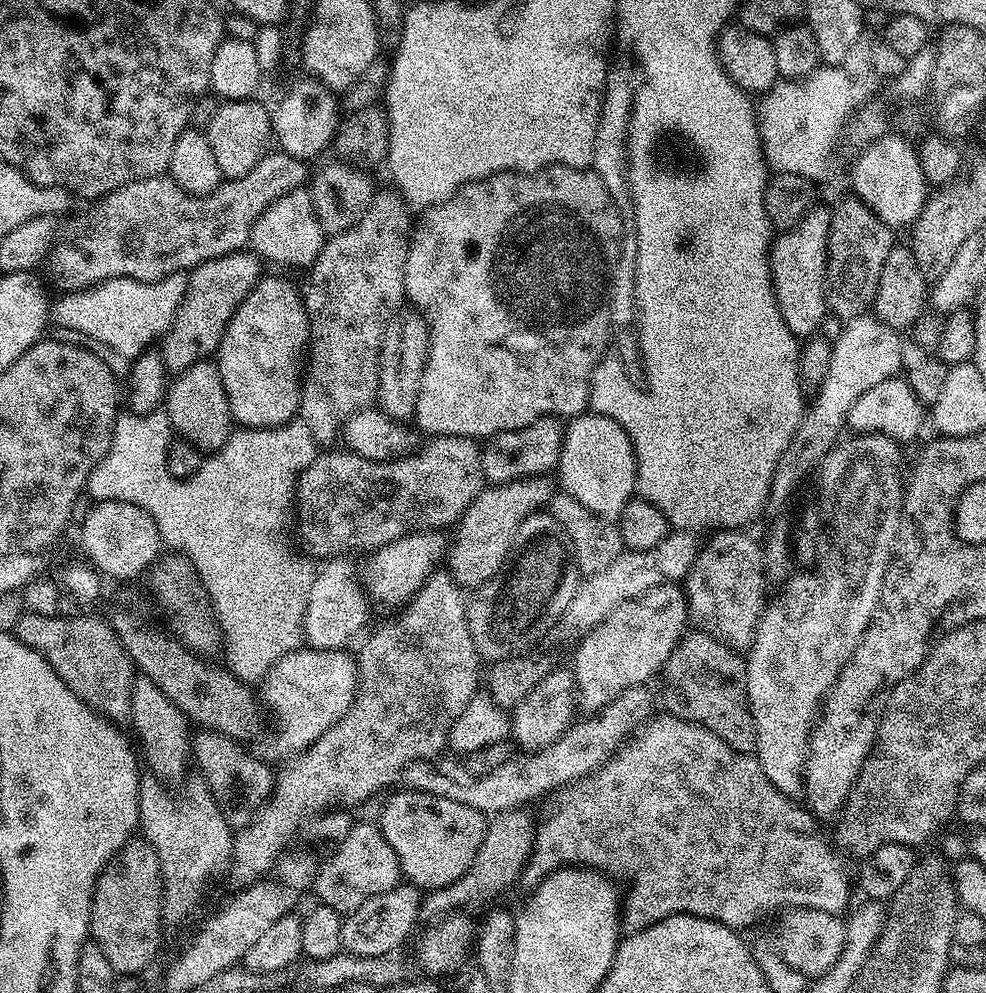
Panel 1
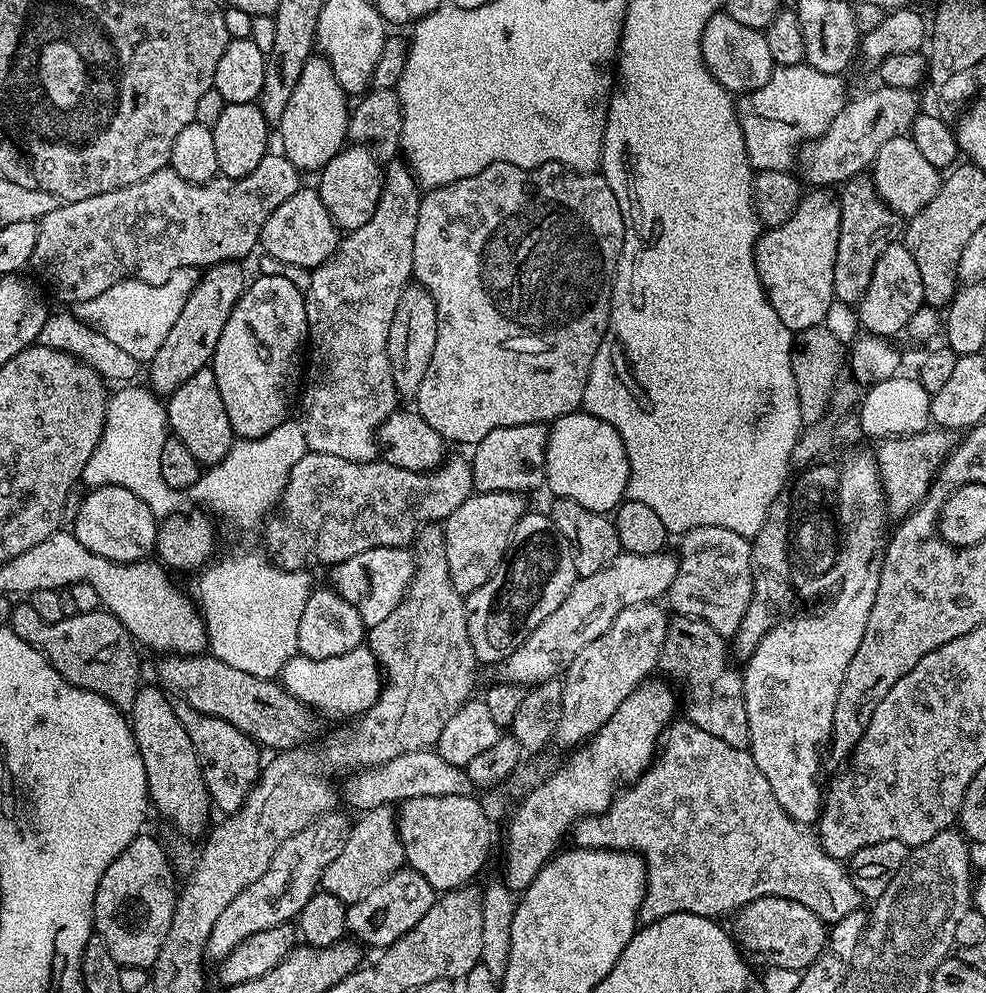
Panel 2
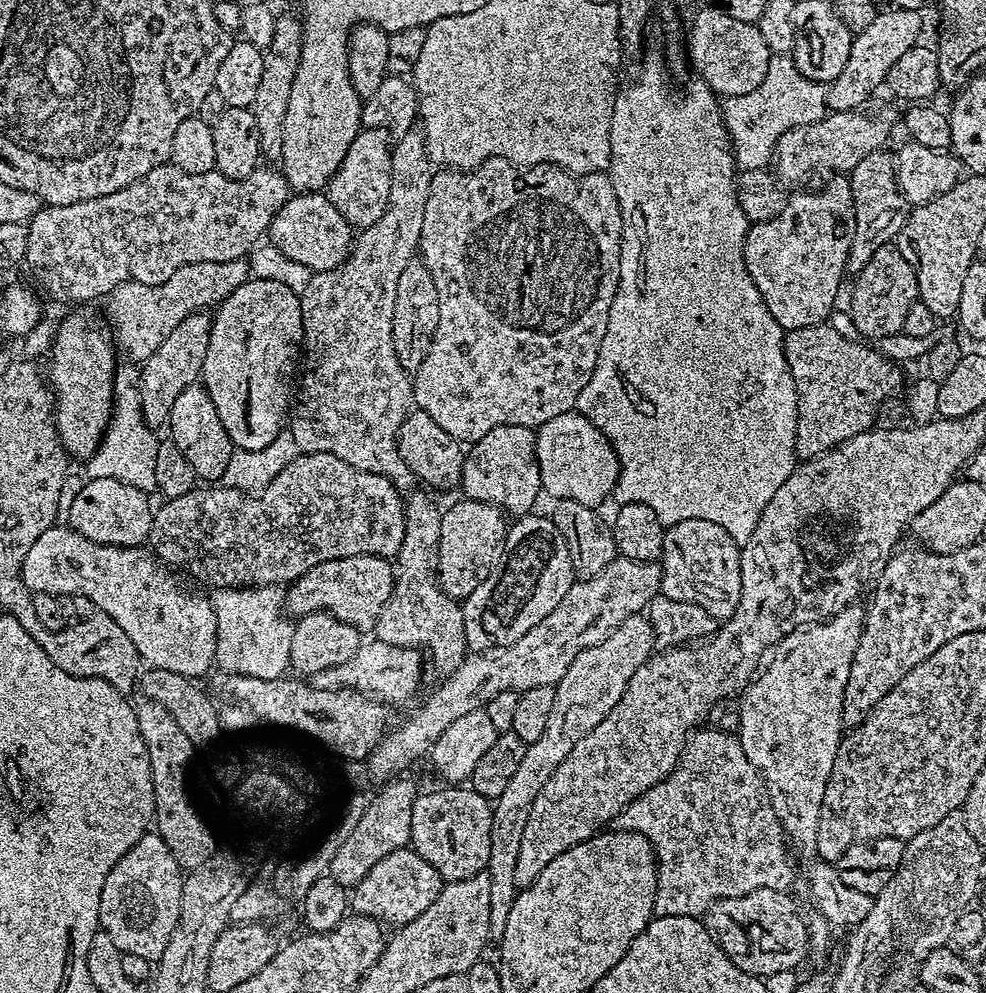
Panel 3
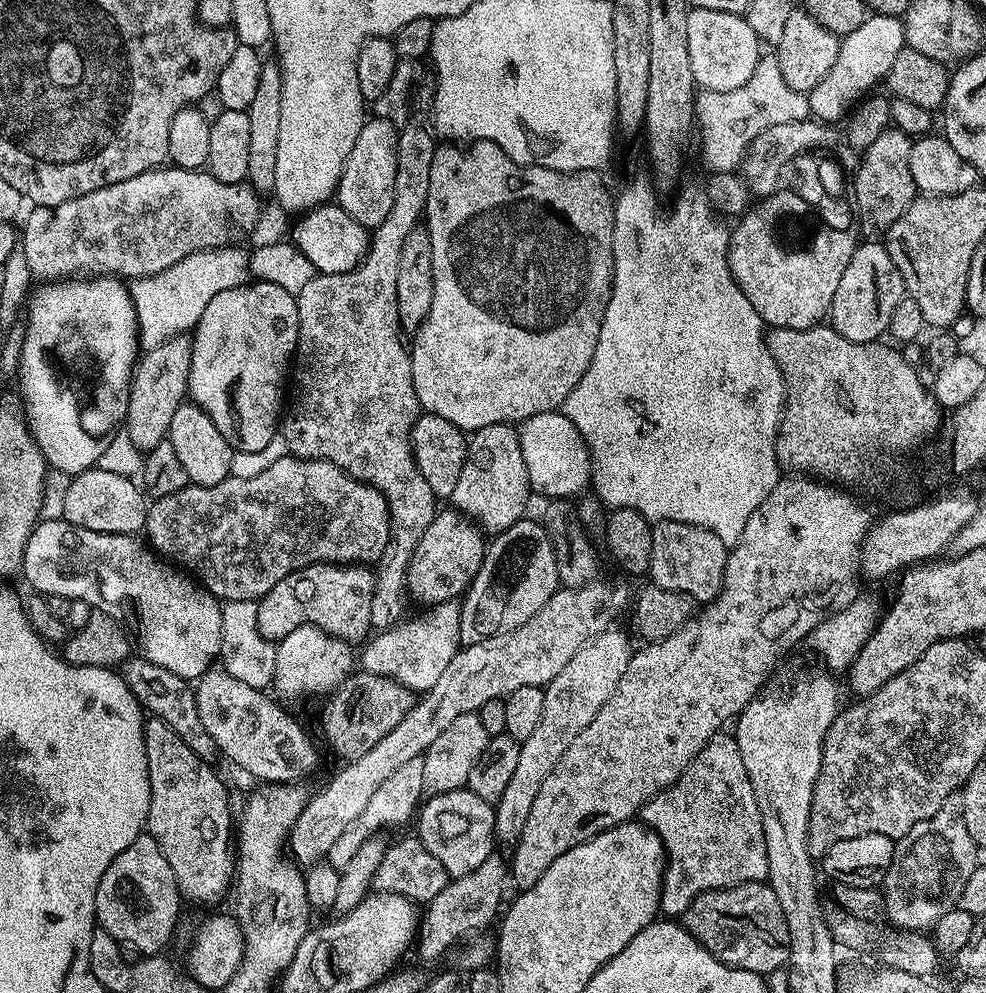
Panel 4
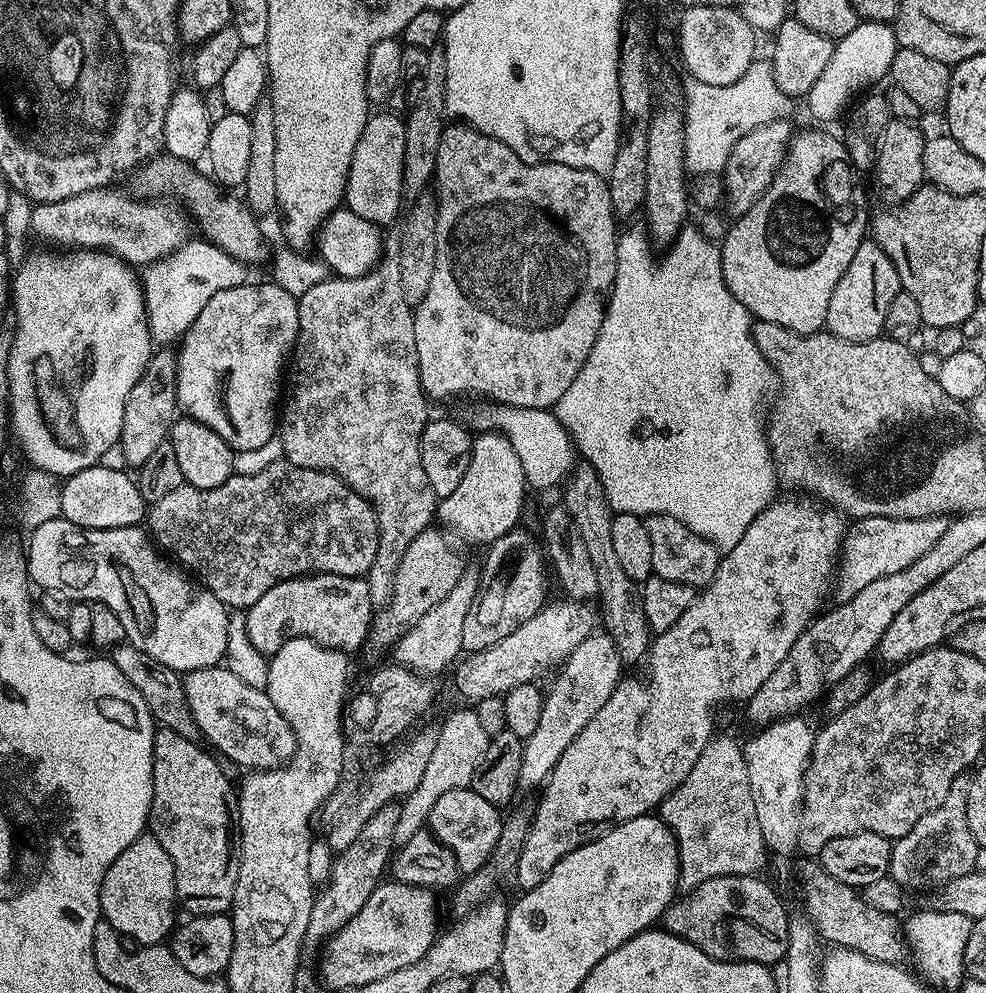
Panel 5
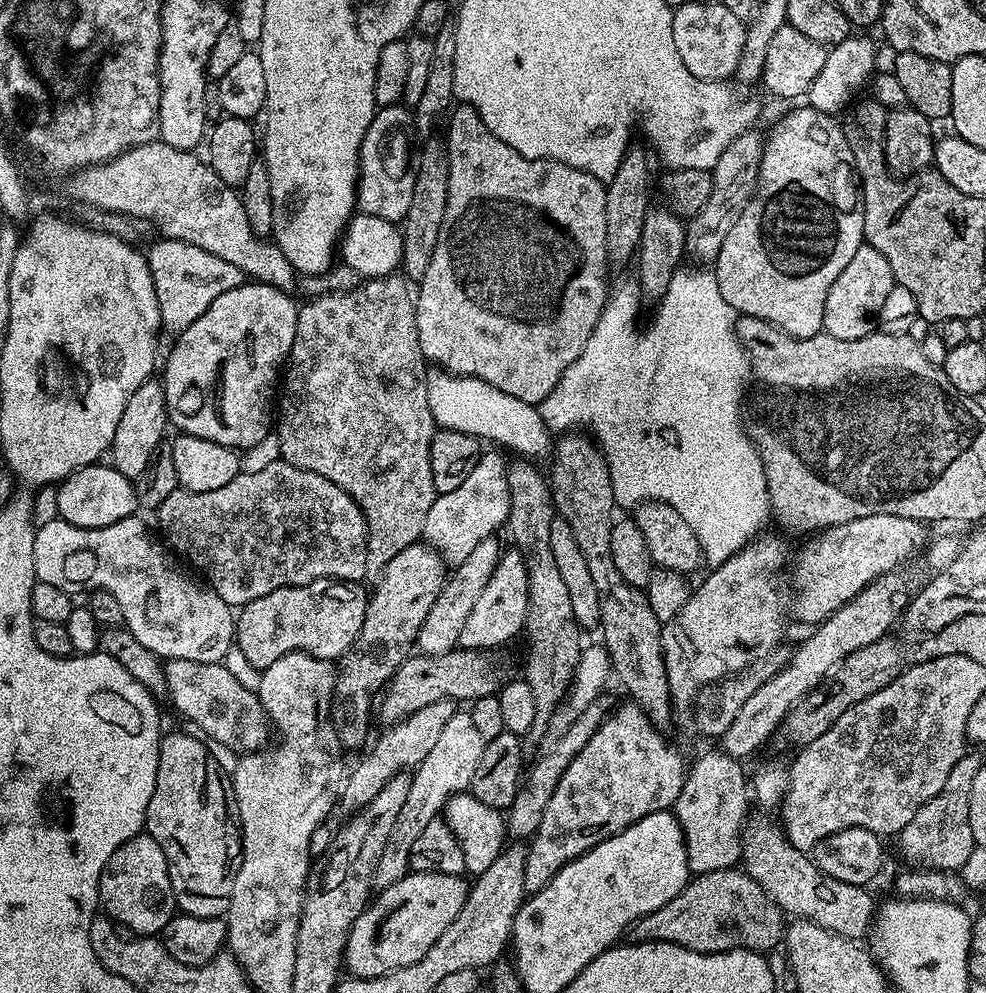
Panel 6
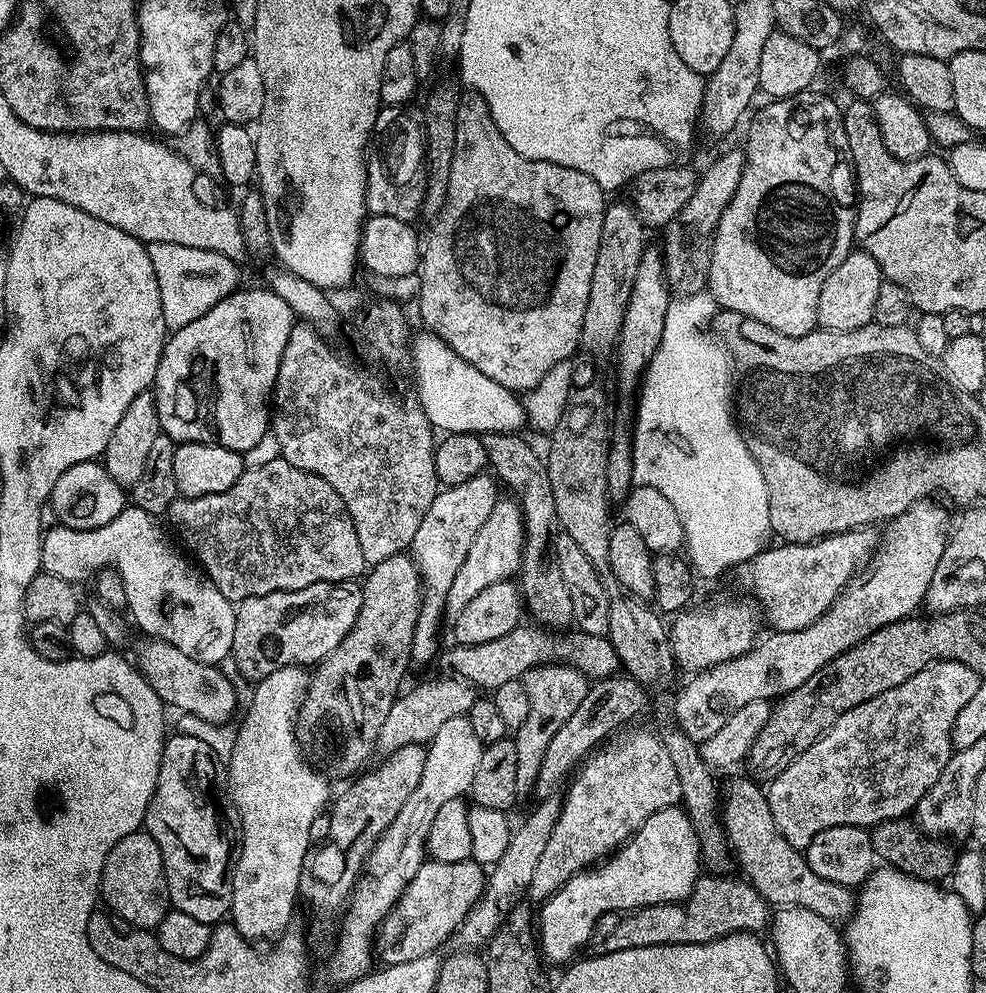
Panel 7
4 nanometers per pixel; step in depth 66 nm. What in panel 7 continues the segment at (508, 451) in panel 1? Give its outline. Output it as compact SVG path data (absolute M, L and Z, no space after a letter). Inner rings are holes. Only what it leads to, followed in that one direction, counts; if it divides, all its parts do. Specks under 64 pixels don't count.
M481 474L453 488L437 491L434 502L430 502L430 510L426 510L426 518L422 518L418 531L414 533L410 555L416 561L424 590L412 642L412 660L415 663L428 664L435 658L436 651L437 656L441 651L440 623L446 620L446 594L450 594L454 574L458 574L462 562L466 562L466 554L470 554L470 542L474 542L478 530L482 530L486 518L490 518L490 510L494 510L498 499L496 486L497 481L491 475Z

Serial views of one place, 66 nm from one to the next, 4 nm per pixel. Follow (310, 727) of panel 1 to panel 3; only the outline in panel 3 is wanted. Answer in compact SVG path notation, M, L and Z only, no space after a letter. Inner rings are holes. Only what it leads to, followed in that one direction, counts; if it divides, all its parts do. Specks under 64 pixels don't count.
M373 639L371 643L361 643L358 654L354 654L350 662L315 673L315 687L352 688L355 692L366 692L388 702L410 695L420 684L421 653L414 648L395 648L378 639Z

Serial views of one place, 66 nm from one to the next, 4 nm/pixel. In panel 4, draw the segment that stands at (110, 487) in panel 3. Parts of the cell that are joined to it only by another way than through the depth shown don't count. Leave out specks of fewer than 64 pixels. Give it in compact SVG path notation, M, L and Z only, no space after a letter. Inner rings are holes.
M97 466L87 468L80 475L71 477L67 483L68 489L64 492L62 516L74 526L123 536L139 533L143 529L148 517L149 501L144 500L145 493L138 487L135 479L114 474L110 470L102 470ZM136 484L138 489L136 489Z

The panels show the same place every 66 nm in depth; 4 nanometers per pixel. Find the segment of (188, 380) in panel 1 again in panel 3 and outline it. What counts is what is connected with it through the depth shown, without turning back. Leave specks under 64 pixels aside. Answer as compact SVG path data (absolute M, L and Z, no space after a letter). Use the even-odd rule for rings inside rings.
M203 383L188 384L182 394L178 394L174 402L174 410L170 410L167 427L172 428L170 439L182 450L186 462L194 466L194 474L204 482L223 481L226 470L230 466L230 458L234 445L230 434L226 434L226 426L222 426L222 418L218 418L218 410L210 400L210 394Z

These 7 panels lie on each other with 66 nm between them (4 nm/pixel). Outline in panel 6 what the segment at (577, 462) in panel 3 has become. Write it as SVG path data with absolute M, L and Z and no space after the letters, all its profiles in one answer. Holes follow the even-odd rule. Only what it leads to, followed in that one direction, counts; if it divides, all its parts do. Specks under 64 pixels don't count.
M432 370L426 379L432 417L440 428L465 432L484 442L493 440L496 443L493 445L510 448L520 458L549 455L554 436L548 431L546 422L542 422L537 405L510 398L510 394L482 382L477 376L453 376L450 372Z

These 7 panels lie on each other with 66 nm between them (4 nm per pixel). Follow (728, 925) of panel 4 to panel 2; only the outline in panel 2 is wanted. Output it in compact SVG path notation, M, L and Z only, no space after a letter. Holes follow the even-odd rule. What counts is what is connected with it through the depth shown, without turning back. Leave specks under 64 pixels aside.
M758 898L741 908L731 920L730 932L736 944L749 957L756 956L757 965L764 964L763 966L768 968L785 968L800 972L819 958L828 942L829 925L825 924L822 918L818 918L814 910L802 906L802 902L786 898Z

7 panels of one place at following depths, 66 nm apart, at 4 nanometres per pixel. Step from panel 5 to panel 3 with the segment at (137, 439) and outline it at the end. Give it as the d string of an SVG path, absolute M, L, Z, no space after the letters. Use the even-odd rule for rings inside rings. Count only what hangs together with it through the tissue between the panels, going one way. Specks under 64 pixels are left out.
M207 311L192 312L178 324L170 334L166 334L166 342L150 354L148 360L143 361L138 387L140 401L142 402L141 414L144 423L153 430L163 429L170 418L170 410L174 410L174 402L178 394L186 390L188 384L195 384L201 379L204 363L206 362L206 346L210 346L210 330L213 317Z

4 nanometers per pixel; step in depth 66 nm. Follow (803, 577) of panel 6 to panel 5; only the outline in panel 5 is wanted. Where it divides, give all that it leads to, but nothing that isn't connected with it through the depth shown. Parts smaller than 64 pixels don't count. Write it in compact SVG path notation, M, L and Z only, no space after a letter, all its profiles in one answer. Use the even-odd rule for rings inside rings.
M943 515L922 516L916 518L890 518L889 516L866 516L859 521L856 529L849 531L844 537L842 555L838 561L838 592L841 601L850 599L858 590L870 586L870 582L878 582L878 578L898 574L906 570L926 550L933 548L946 534L949 521Z

